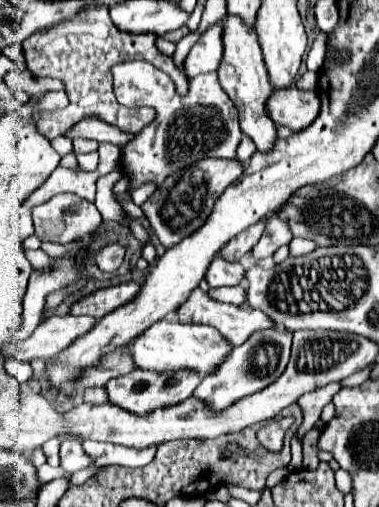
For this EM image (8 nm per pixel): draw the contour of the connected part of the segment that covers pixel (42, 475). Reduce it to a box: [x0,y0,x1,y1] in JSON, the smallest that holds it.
[38,464,64,482]

